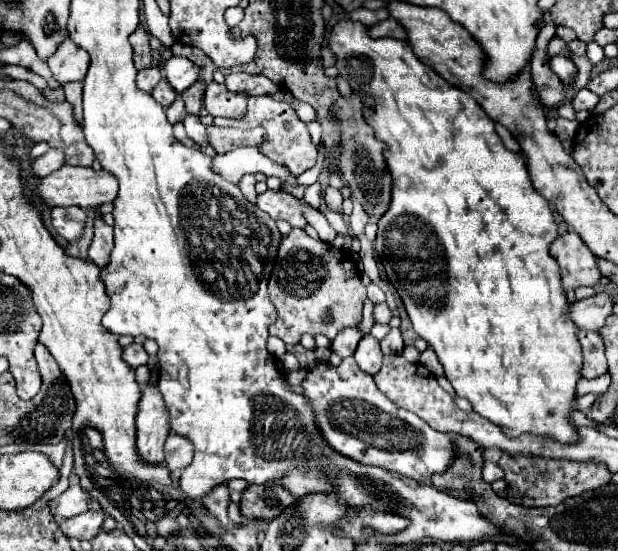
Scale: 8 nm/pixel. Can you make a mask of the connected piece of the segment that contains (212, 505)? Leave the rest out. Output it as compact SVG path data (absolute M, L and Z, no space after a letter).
M219 486L215 488L215 492L211 492L211 496L207 496L207 500L203 500L203 506L225 526L225 528L231 528L231 520L227 516L227 506L231 502L231 496L229 496L229 490L227 486Z

